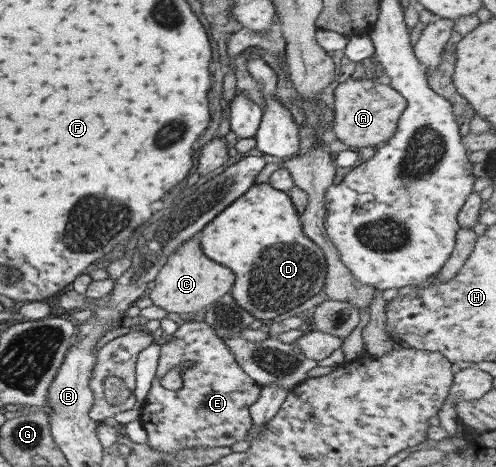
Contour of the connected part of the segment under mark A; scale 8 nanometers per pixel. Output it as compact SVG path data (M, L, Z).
M340 76L334 84L332 108L334 118L330 132L332 138L356 150L360 147L374 147L385 143L395 133L406 101L400 93L391 89L386 81L375 78L352 80Z

